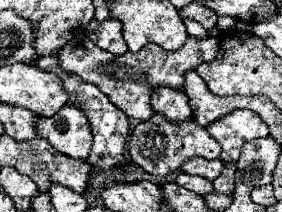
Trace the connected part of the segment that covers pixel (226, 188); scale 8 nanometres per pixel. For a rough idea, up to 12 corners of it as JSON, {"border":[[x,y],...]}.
{"border":[[235,163],[213,181],[215,193],[233,193]]}

